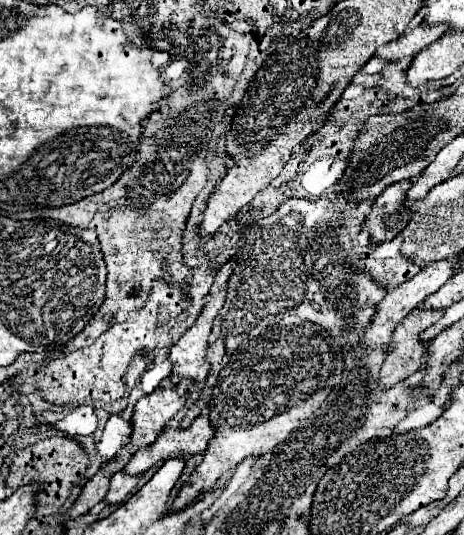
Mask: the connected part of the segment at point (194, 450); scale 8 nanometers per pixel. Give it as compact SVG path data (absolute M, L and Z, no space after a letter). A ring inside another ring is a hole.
M204 414L198 416L190 424L190 428L180 428L180 426L164 428L158 434L154 444L142 448L136 456L132 456L132 460L126 464L124 472L144 474L146 470L150 470L170 458L202 454L212 438L214 438L214 428L210 424L210 418Z

